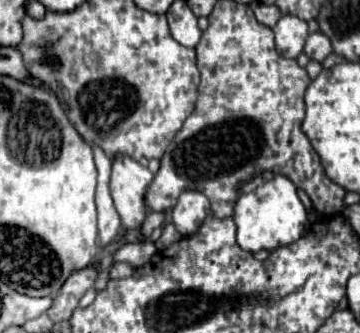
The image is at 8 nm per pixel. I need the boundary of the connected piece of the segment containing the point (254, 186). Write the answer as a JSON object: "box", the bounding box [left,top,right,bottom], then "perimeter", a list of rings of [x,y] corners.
{"box":[233,172,309,252],"perimeter":[[[263,172],[241,186],[233,220],[237,224],[237,244],[247,252],[275,250],[293,244],[309,230],[309,218],[297,196],[295,184],[273,172]]]}

